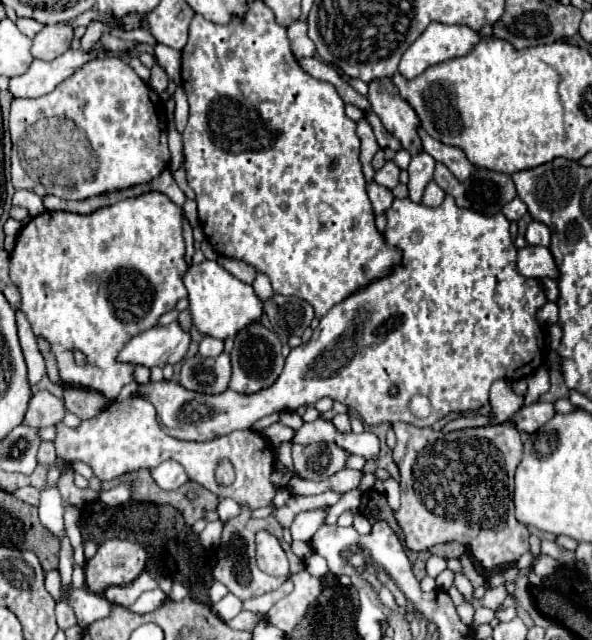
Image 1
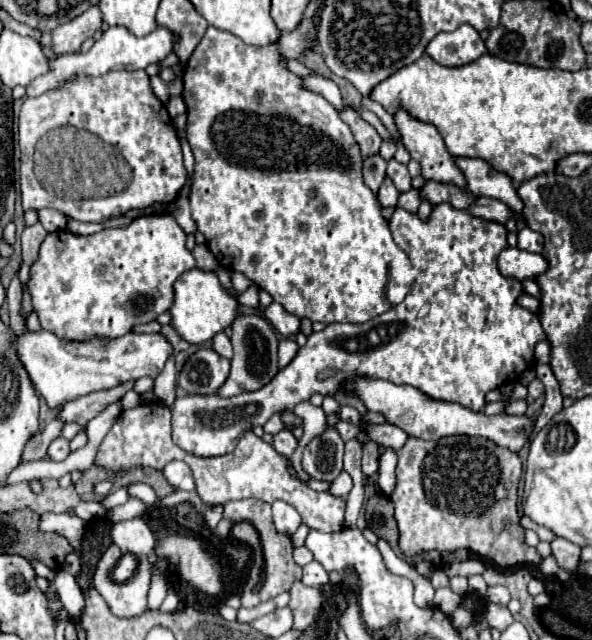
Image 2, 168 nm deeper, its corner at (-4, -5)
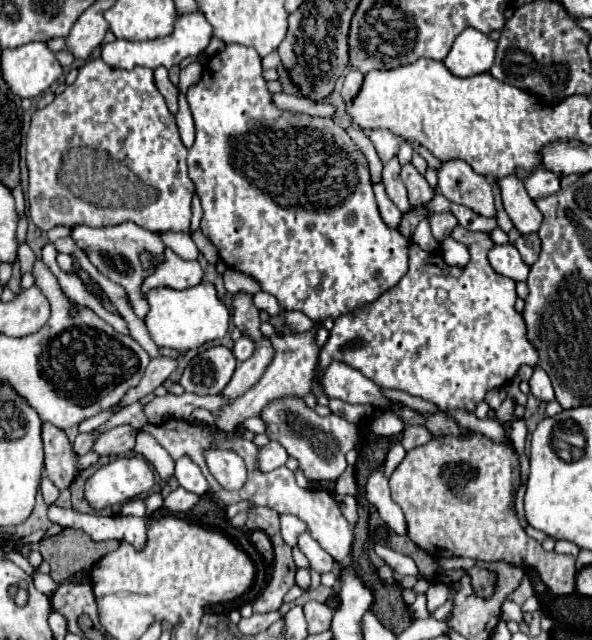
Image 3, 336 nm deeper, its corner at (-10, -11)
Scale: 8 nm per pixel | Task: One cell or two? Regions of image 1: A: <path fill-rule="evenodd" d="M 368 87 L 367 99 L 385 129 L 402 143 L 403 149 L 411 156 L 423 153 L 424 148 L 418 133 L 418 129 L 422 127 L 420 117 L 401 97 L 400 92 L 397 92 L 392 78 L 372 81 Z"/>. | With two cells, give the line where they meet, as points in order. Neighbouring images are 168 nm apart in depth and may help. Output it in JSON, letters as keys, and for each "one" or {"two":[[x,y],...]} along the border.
{"A":"one"}

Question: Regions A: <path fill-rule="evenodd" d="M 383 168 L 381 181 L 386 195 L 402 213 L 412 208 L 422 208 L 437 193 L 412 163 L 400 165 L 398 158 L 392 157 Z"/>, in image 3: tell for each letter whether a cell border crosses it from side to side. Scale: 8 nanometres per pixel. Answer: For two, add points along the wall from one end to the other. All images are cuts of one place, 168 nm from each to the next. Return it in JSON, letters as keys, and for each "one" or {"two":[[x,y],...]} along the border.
{"A":{"two":[[401,165],[401,182],[405,187],[409,204],[412,207]]}}

